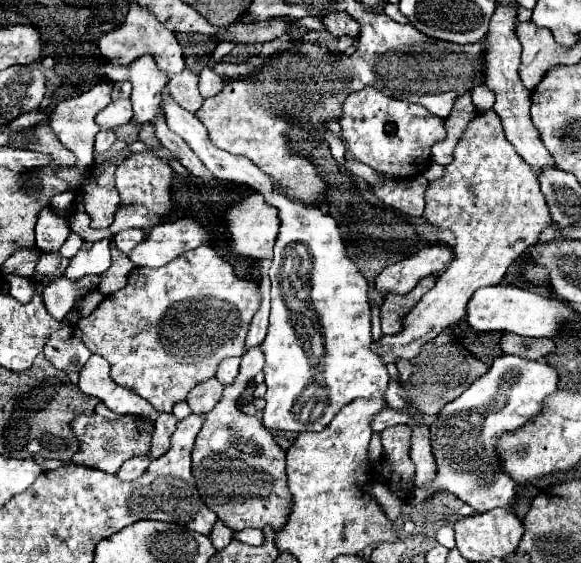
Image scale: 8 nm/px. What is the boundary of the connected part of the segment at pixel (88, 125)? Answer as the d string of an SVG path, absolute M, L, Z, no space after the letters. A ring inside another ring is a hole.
M107 79L96 84L94 88L77 97L63 100L61 104L57 104L57 108L49 114L49 126L53 128L53 132L57 134L57 138L61 140L61 144L71 150L77 158L73 168L57 168L57 176L71 182L69 186L73 188L75 184L79 184L81 178L81 170L85 170L91 162L93 162L93 142L95 142L95 134L99 132L99 127L95 124L95 116L97 112L101 112L107 104L111 103L111 92L113 82Z

